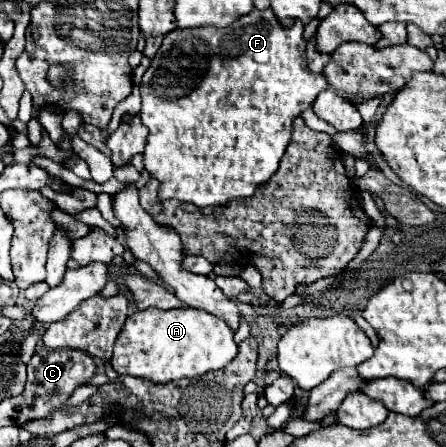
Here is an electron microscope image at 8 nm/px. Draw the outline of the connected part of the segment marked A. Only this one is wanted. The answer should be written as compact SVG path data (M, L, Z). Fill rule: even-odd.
M180 307L172 311L146 309L132 313L114 345L110 359L112 369L118 375L144 377L154 383L168 383L182 377L198 377L208 371L222 369L238 353L234 333L228 325L212 313Z

